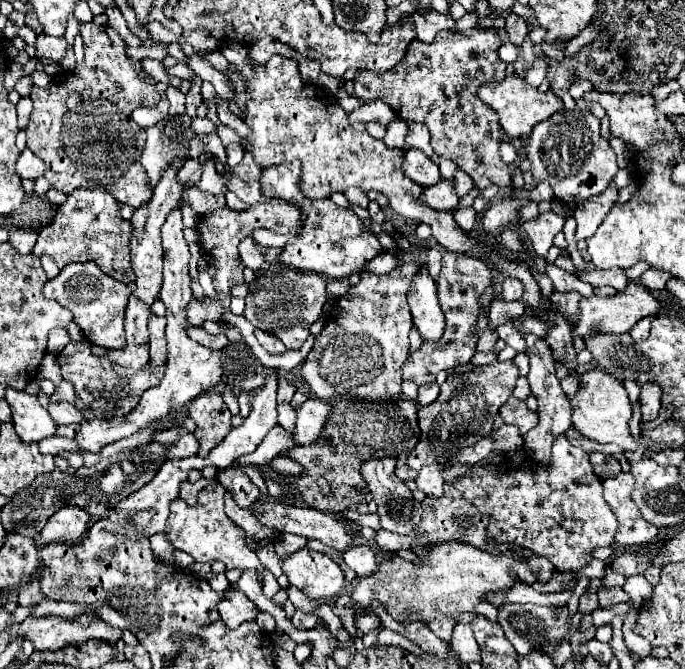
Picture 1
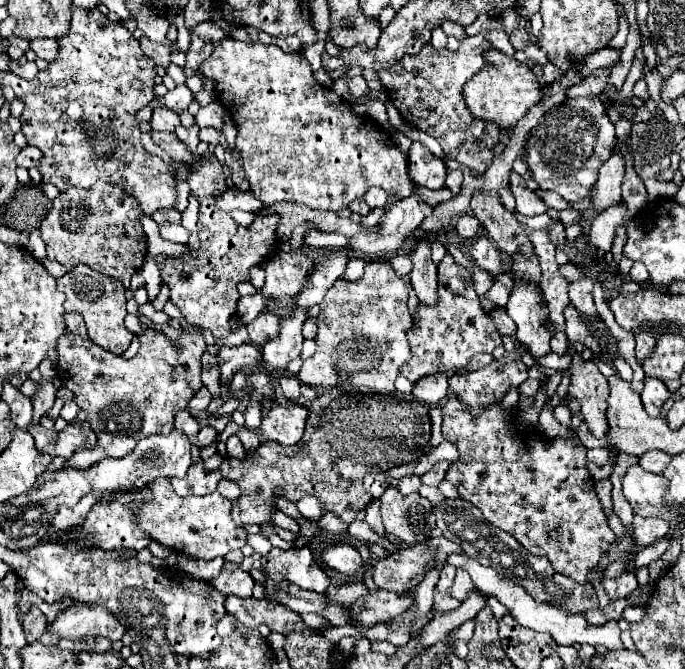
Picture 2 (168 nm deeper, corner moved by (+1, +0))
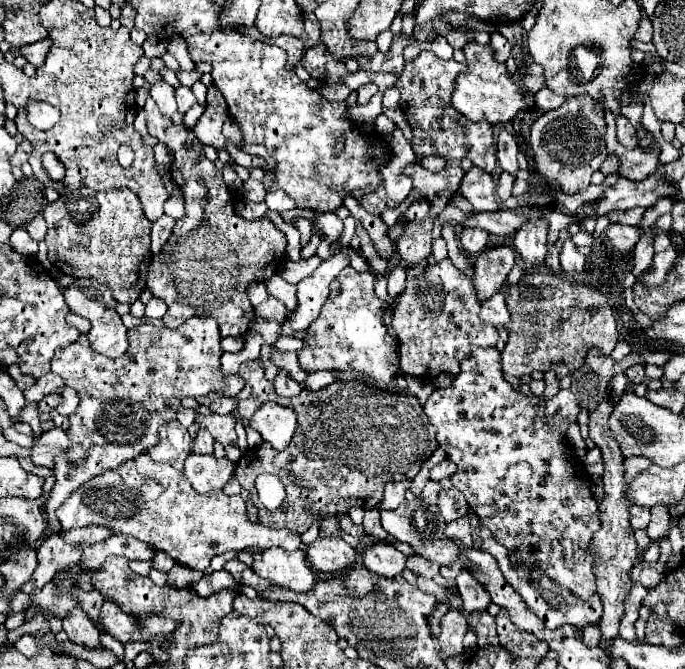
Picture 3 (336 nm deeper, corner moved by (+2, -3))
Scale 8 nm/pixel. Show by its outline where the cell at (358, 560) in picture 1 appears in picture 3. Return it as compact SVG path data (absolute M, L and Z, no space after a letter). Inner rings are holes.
M315 539L307 551L307 561L315 569L329 575L339 575L349 571L355 559L357 559L355 549L343 539L325 539L325 541Z

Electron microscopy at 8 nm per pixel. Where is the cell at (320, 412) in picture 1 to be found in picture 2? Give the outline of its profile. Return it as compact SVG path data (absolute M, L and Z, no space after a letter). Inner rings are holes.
M286 402L286 404L272 404L268 414L262 418L260 432L266 440L274 440L282 446L296 444L306 426L308 410L304 406Z

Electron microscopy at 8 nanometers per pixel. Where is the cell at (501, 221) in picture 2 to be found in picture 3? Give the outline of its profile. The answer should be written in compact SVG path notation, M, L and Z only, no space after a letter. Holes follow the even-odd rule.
M471 167L467 175L461 181L459 191L467 201L473 205L475 211L501 211L497 193L495 193L495 181L489 173L481 171L479 167Z

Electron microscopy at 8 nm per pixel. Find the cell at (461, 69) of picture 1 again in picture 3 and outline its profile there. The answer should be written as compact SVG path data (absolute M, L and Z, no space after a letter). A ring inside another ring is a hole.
M421 51L413 61L405 63L395 87L401 91L399 109L407 117L413 129L413 149L417 155L443 155L447 159L471 159L471 163L487 173L497 165L495 135L489 123L471 123L463 119L455 107L451 107L451 91L459 73L467 69L467 63L455 59L439 59L435 53Z

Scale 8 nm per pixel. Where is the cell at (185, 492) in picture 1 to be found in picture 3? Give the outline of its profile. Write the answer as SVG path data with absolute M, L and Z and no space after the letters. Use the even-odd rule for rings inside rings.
M189 455L185 459L183 473L187 475L191 487L197 493L211 493L221 491L223 485L229 481L235 463L225 459L215 459L213 455Z

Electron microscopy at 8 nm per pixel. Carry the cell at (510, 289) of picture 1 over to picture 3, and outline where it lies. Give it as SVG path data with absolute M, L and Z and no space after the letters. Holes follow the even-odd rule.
M495 247L495 249L483 251L477 257L473 285L481 301L499 293L513 263L515 263L515 253L511 247Z

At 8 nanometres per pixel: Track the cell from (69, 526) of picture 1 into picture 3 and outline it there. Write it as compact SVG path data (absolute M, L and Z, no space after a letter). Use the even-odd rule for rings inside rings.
M147 455L127 461L119 469L105 471L87 481L59 509L61 527L77 529L85 525L105 525L115 533L135 537L149 547L171 555L177 563L205 571L215 555L243 551L249 547L281 547L295 551L301 537L289 529L267 529L247 519L245 503L239 495L227 497L223 491L199 495L187 483L187 477L167 463L155 463Z

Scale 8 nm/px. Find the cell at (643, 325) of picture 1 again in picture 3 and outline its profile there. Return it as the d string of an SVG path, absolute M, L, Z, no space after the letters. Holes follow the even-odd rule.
M637 363L635 367L629 367L629 369L625 371L625 375L629 377L629 383L631 383L631 385L643 383L643 381L645 381L645 363Z

